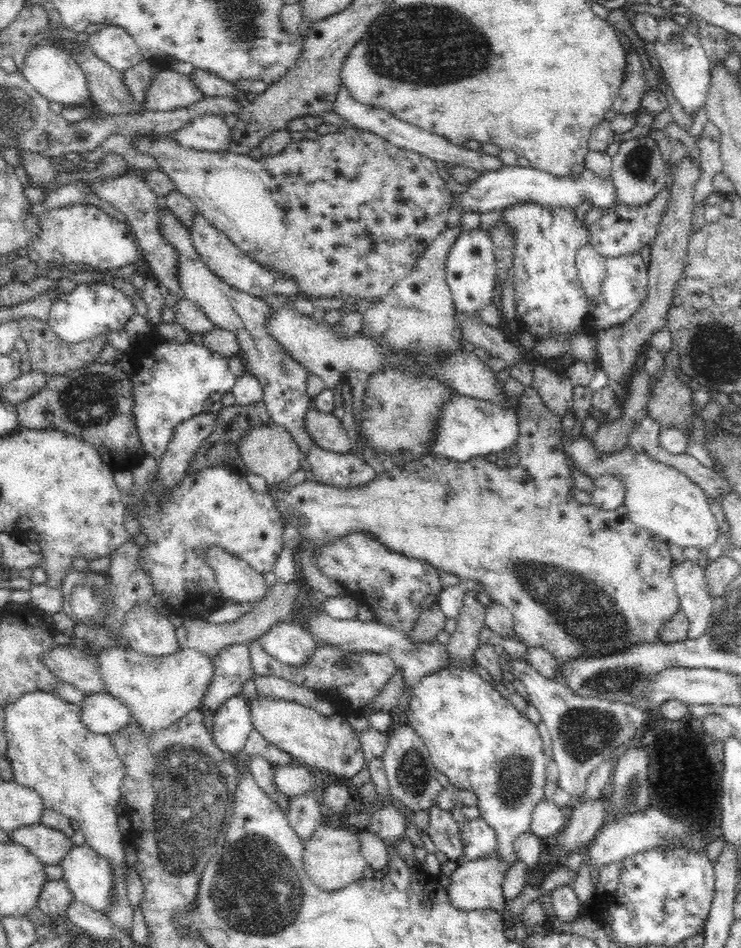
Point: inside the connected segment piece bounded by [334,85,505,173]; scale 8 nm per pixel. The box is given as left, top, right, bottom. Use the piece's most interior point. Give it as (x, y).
(381, 121)

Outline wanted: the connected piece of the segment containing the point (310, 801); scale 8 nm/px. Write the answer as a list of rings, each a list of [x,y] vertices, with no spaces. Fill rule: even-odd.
[[[312,790],[303,795],[291,797],[289,800],[287,819],[302,842],[312,836],[318,825],[323,824],[321,822],[320,804],[321,793]]]

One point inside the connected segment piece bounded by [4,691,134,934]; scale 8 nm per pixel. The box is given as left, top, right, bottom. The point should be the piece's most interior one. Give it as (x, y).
(78, 773)

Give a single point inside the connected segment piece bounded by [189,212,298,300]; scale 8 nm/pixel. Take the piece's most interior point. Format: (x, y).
(219, 254)

